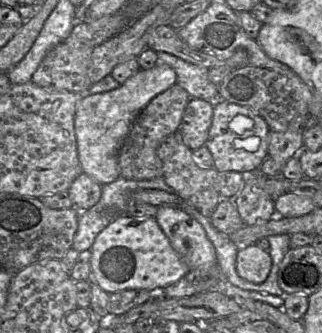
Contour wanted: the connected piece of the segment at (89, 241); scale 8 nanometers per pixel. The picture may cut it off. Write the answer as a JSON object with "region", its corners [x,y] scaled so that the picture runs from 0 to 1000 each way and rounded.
{"region":[[[370,532],[357,544],[317,556],[317,583],[307,604],[280,628],[252,634],[242,658],[242,685],[230,709],[224,745],[252,757],[286,745],[298,709],[332,682],[348,664],[398,637],[398,619],[422,613],[413,604],[413,580],[441,568],[516,568],[522,577],[540,574],[516,562],[506,532],[466,541],[401,541]]]}

